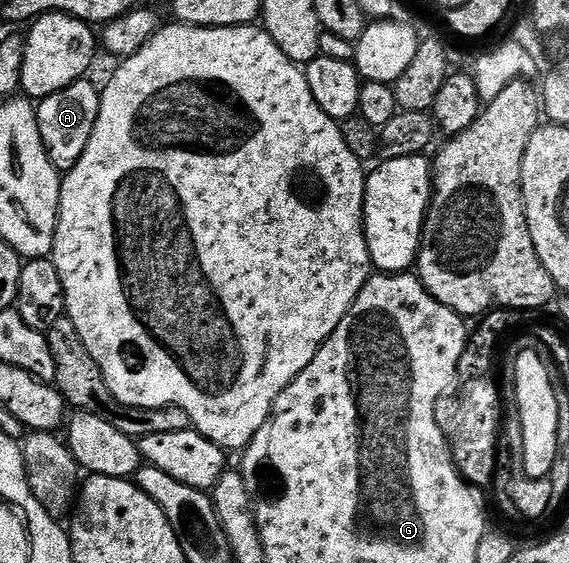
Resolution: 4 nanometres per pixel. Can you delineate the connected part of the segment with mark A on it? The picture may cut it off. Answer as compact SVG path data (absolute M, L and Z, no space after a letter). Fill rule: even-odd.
M89 78L77 80L67 86L67 90L59 90L59 94L51 94L36 105L39 134L51 162L58 170L71 169L75 162L79 162L79 158L83 158L83 150L87 150L87 142L91 142L95 122L99 118L100 105L100 91Z

